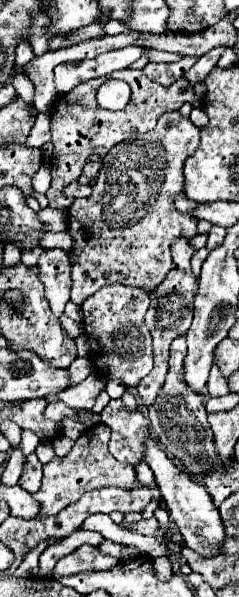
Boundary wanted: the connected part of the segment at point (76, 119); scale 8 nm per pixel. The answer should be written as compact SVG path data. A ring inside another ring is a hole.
M133 70L114 71L114 78L124 80L132 90L128 106L124 110L120 110L120 112L102 110L96 104L96 92L98 92L100 84L104 82L104 78L90 80L90 84L78 86L70 94L64 94L64 96L60 96L56 100L56 108L52 112L52 144L54 144L54 154L52 154L52 164L50 164L50 168L52 168L52 184L50 184L48 192L46 192L48 204L52 208L72 206L74 198L64 198L62 190L70 182L78 180L88 156L92 156L92 154L104 156L104 154L108 154L108 150L114 144L124 142L124 140L132 140L132 138L136 138L136 136L140 136L144 132L154 130L160 114L164 114L166 110L178 110L186 102L190 102L192 108L200 106L200 100L196 98L194 88L184 78L176 80L170 88L164 88L164 86L152 82L146 74L137 74L137 71Z

